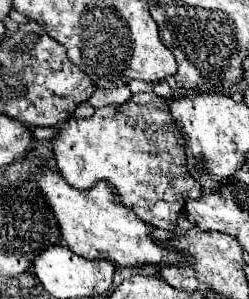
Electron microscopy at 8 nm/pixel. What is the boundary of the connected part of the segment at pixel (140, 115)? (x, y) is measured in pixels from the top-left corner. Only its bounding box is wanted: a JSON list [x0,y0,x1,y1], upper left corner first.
[50,92,202,230]

